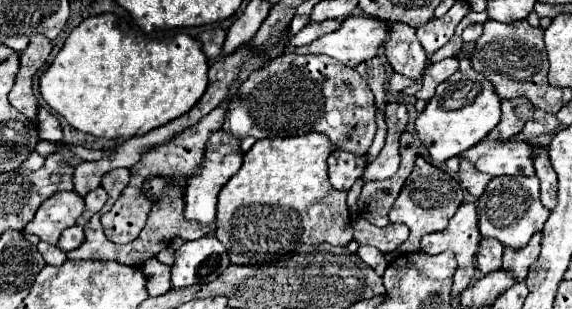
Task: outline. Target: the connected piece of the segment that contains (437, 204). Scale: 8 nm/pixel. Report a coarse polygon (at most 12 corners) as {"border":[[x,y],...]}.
{"border":[[420,156],[388,212],[410,230],[400,246],[420,250],[464,200],[452,176]]}

